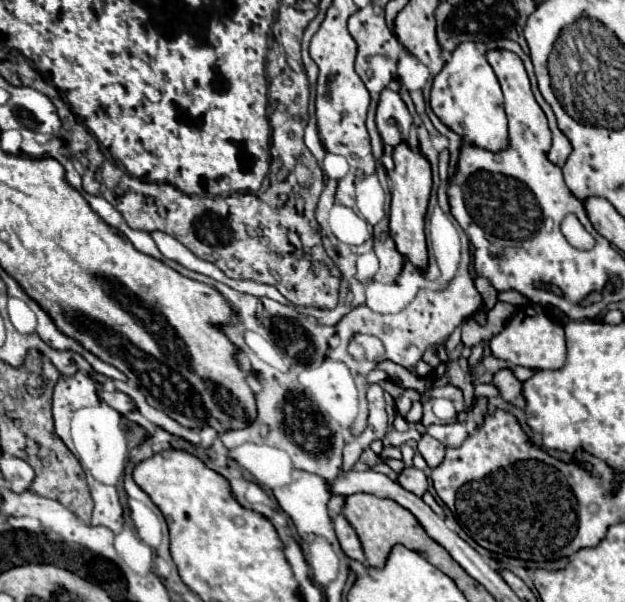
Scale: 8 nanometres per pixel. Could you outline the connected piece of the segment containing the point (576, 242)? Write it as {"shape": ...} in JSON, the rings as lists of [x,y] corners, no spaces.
{"shape":[[[568,214],[563,219],[561,232],[569,244],[578,249],[590,250],[596,242],[574,214]]]}

